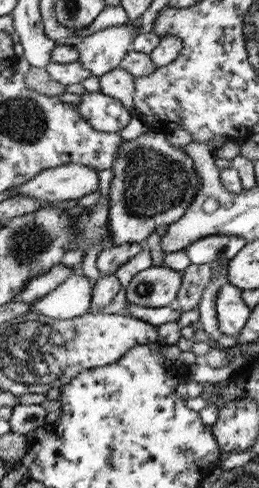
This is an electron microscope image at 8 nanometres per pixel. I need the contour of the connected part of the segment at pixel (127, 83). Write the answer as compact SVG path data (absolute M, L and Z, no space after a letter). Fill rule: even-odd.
M117 67L98 77L99 91L106 96L115 98L130 114L135 114L132 106L133 80L134 77L128 72Z

